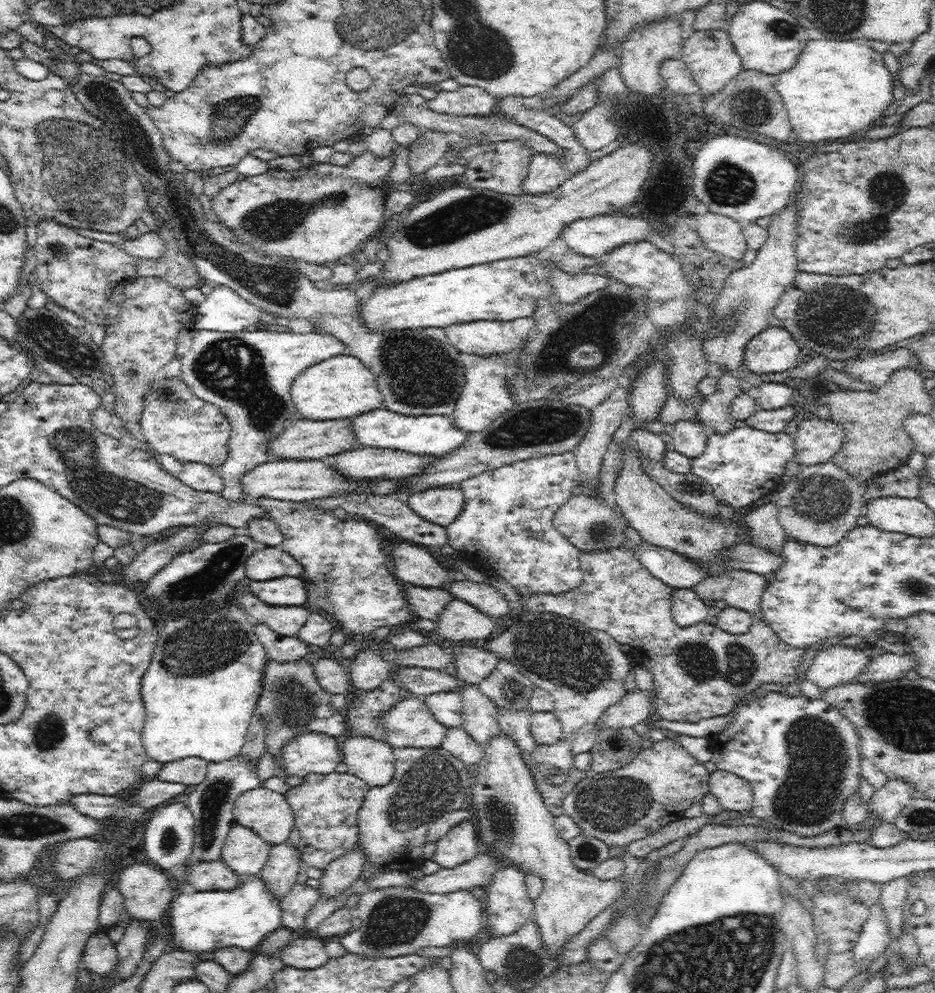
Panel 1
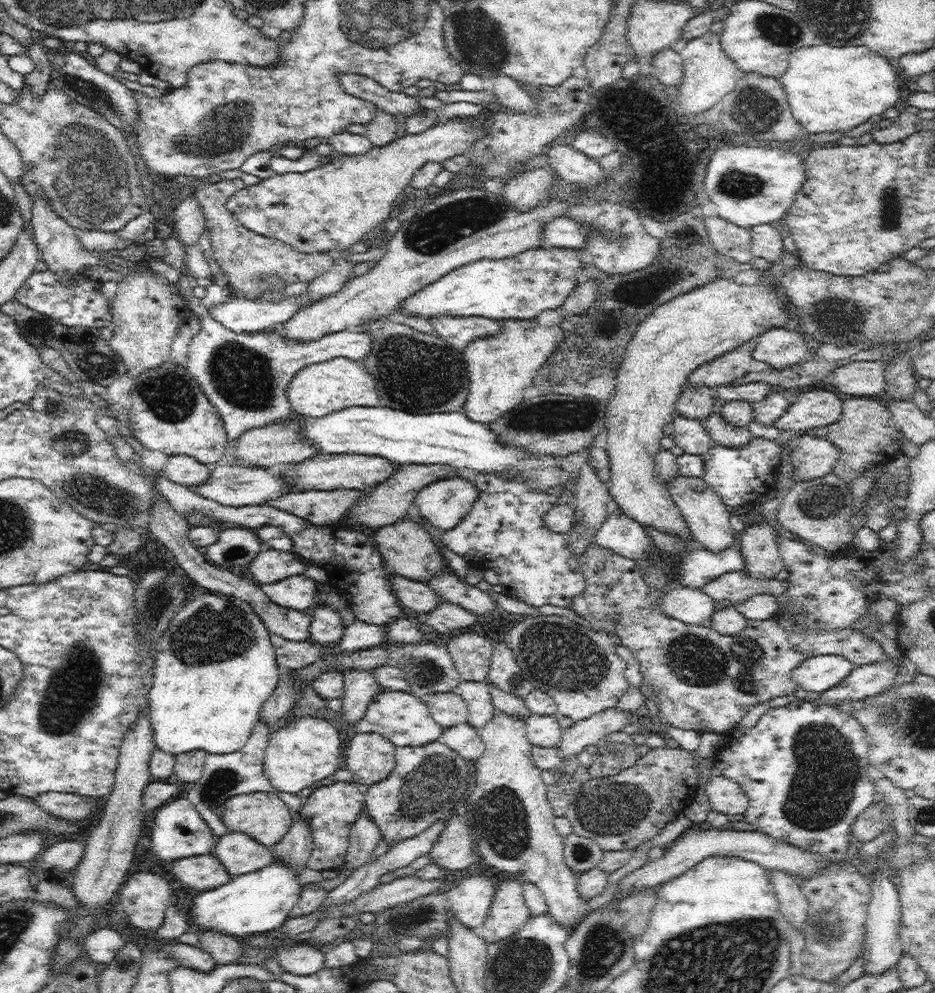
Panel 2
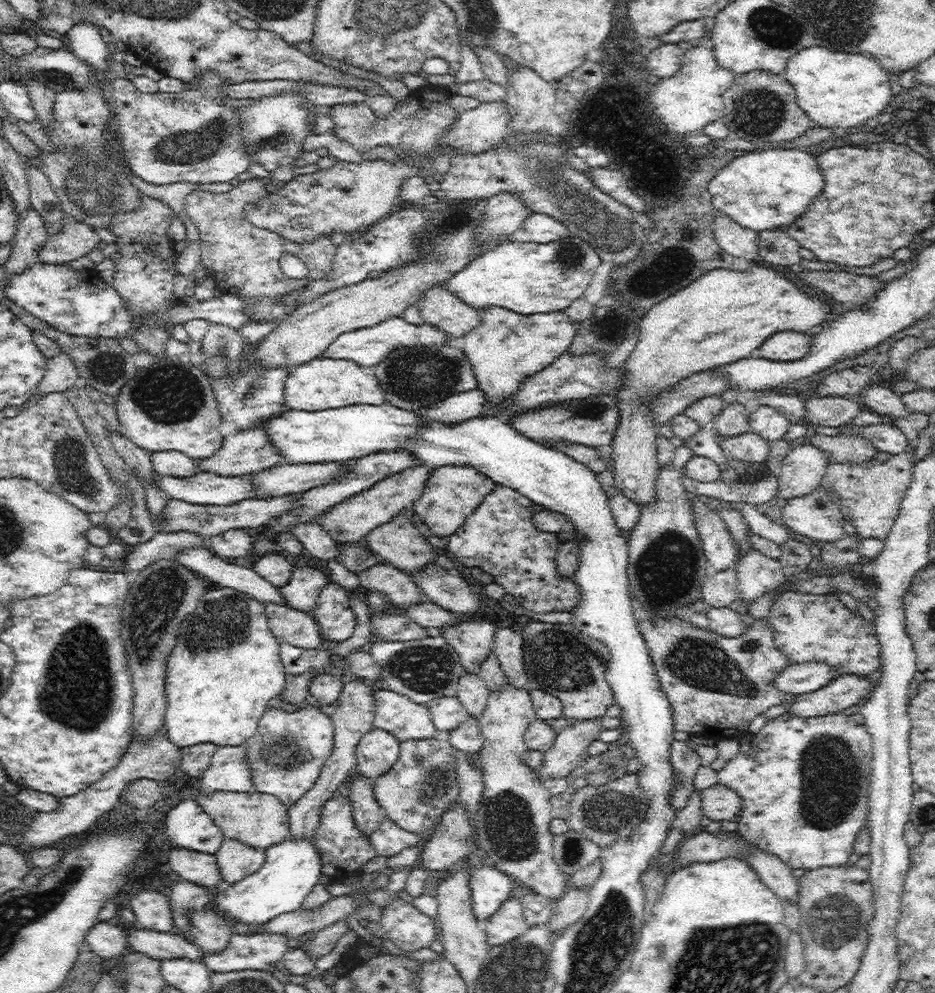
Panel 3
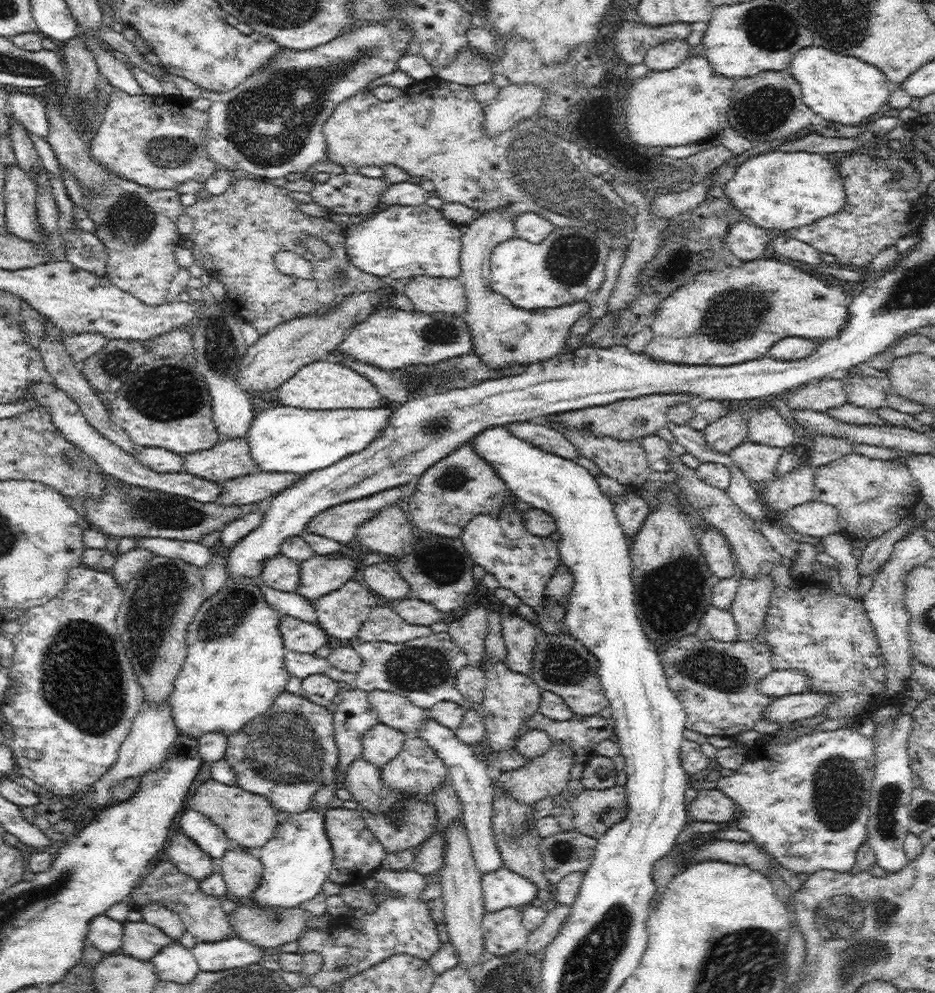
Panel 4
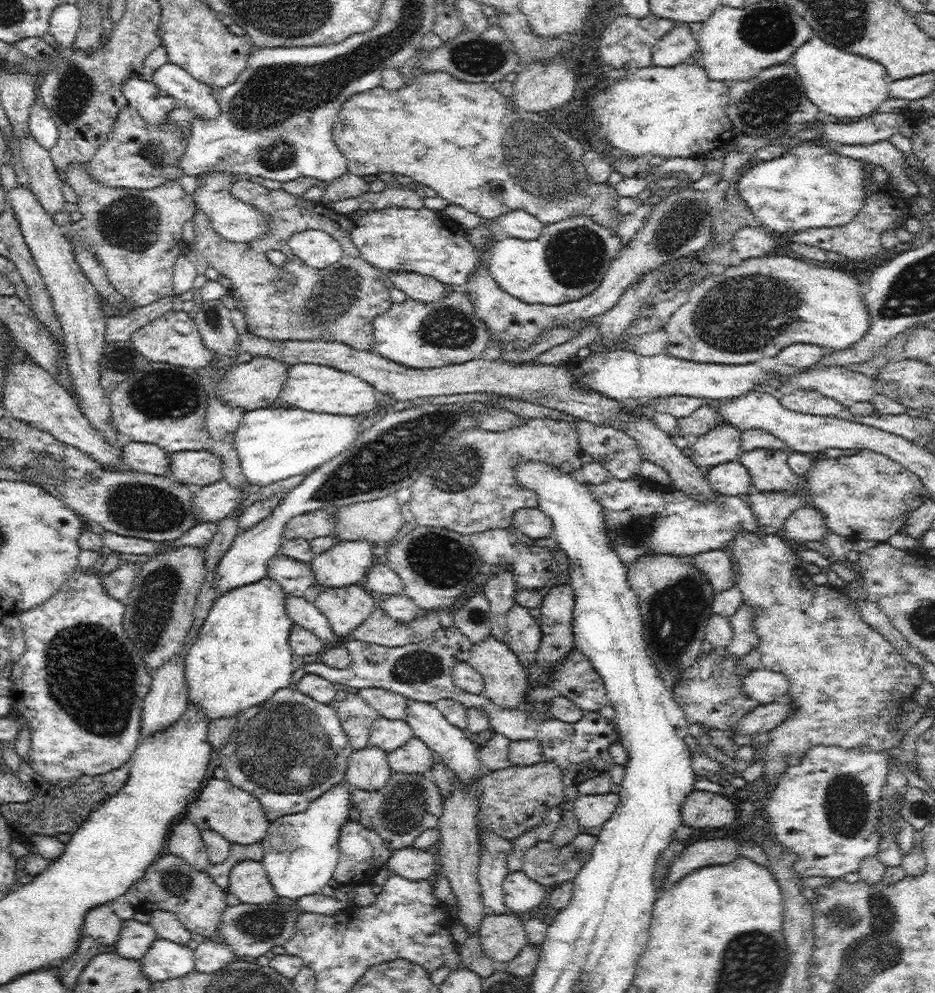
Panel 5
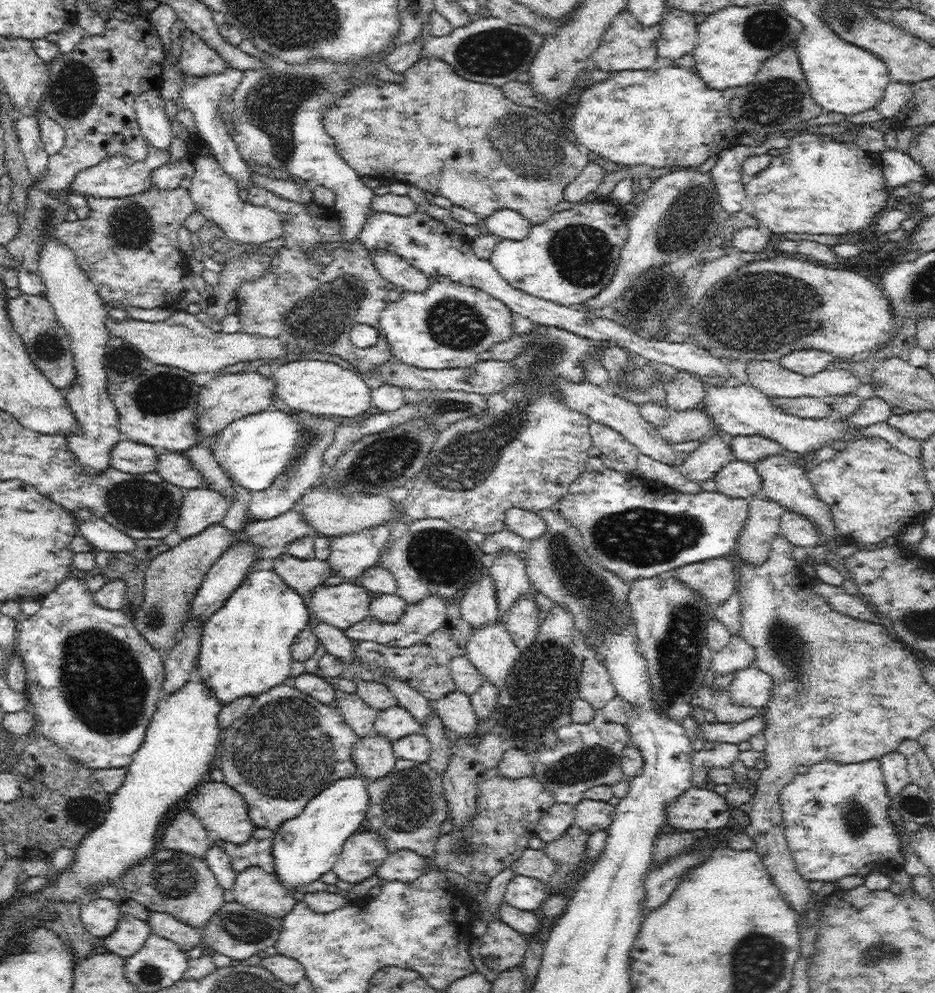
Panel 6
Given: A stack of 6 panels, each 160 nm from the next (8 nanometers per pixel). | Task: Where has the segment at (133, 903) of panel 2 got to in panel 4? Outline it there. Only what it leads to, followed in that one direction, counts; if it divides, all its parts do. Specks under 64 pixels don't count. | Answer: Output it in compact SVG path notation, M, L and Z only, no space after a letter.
M148 902L148 904L140 905L137 908L141 911L142 920L157 926L172 940L179 941L182 938L185 931L184 923L173 910L162 906L158 902Z

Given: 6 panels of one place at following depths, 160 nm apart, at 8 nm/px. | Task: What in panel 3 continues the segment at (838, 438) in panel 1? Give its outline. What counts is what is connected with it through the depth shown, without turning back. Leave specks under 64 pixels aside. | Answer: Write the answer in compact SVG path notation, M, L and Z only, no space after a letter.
M813 444L792 447L777 478L777 496L786 500L810 494L821 486L829 464L826 453Z

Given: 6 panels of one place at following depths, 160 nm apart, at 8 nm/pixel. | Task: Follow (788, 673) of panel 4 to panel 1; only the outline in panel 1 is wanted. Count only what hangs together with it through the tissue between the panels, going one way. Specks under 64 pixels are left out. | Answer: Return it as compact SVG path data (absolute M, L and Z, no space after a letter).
M829 646L816 652L805 672L806 679L821 689L834 688L838 684L856 680L871 658L872 653L865 647Z

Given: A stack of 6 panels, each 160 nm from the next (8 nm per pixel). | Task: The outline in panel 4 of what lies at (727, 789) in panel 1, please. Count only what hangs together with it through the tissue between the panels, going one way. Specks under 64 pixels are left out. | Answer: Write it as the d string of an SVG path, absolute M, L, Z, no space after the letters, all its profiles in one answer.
M698 789L697 796L687 806L687 814L694 821L734 823L735 802L721 790Z

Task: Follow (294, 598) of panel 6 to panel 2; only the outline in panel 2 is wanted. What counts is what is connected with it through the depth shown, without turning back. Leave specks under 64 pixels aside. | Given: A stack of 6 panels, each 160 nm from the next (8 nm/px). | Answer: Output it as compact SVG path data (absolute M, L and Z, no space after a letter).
M198 594L174 615L154 652L156 662L148 697L156 747L174 755L196 750L212 754L241 750L250 739L262 706L276 690L282 673L276 662L270 632L258 613L250 604L232 595Z

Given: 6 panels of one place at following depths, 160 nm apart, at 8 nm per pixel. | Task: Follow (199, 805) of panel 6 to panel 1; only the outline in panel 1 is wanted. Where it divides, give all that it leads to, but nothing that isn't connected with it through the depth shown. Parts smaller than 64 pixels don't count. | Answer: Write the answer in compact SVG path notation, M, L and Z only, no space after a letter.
M267 787L252 788L234 803L237 824L251 828L273 846L289 839L295 826L295 816L283 794Z

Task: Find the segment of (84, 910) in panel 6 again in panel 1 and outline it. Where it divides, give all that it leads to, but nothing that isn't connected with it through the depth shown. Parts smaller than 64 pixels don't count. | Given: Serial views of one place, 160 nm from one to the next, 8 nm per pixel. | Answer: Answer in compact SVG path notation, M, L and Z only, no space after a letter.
M98 930L90 936L81 960L90 972L112 976L118 959L115 942L108 937L108 932Z

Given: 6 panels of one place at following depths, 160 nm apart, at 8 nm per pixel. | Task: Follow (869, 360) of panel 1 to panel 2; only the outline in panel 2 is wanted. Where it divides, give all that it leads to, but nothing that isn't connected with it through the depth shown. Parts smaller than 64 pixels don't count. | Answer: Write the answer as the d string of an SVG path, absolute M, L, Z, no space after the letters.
M850 362L834 370L831 382L840 395L856 397L881 396L884 372L891 362Z

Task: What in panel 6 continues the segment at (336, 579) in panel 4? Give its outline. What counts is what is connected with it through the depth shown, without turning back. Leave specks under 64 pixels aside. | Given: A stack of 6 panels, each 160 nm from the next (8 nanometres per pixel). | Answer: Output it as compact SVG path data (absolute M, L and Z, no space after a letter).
M393 523L365 528L352 534L335 536L330 541L328 563L334 574L349 578L351 582L378 564L382 548L388 545Z

